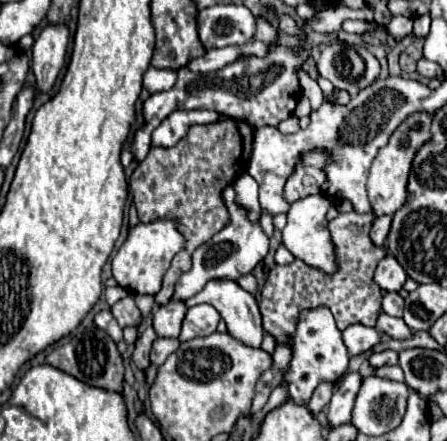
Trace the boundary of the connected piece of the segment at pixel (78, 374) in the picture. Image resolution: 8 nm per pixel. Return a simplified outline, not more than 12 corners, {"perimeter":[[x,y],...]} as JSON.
{"perimeter":[[101,299],[47,363],[105,391],[123,391],[115,341],[93,325]]}

